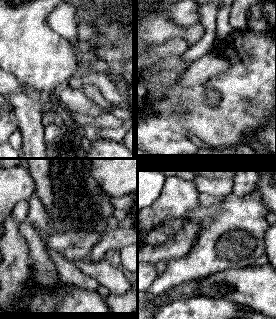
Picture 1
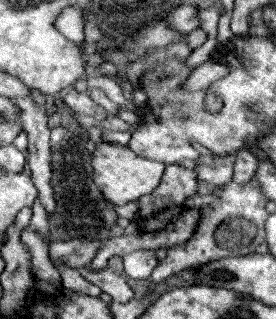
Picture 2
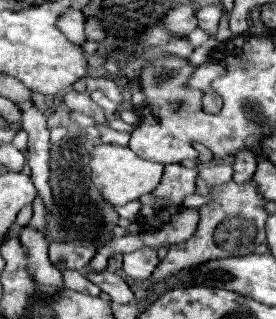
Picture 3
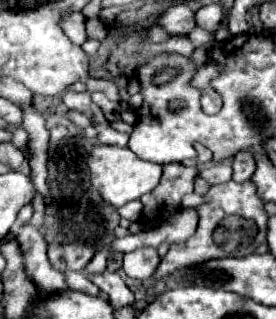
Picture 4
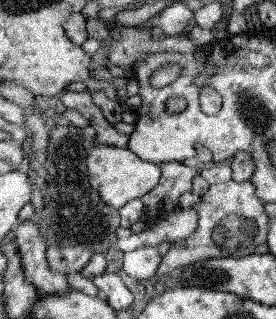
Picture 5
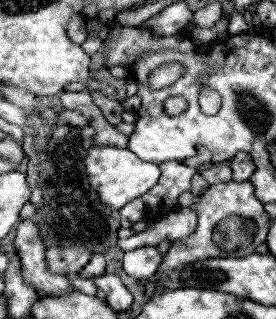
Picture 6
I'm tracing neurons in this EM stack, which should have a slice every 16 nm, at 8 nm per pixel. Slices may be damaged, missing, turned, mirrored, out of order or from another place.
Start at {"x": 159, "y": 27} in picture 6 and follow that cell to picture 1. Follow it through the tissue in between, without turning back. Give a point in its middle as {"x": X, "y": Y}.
{"x": 187, "y": 13}

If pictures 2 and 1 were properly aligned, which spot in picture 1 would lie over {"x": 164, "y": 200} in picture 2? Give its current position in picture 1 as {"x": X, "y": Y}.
{"x": 164, "y": 212}

